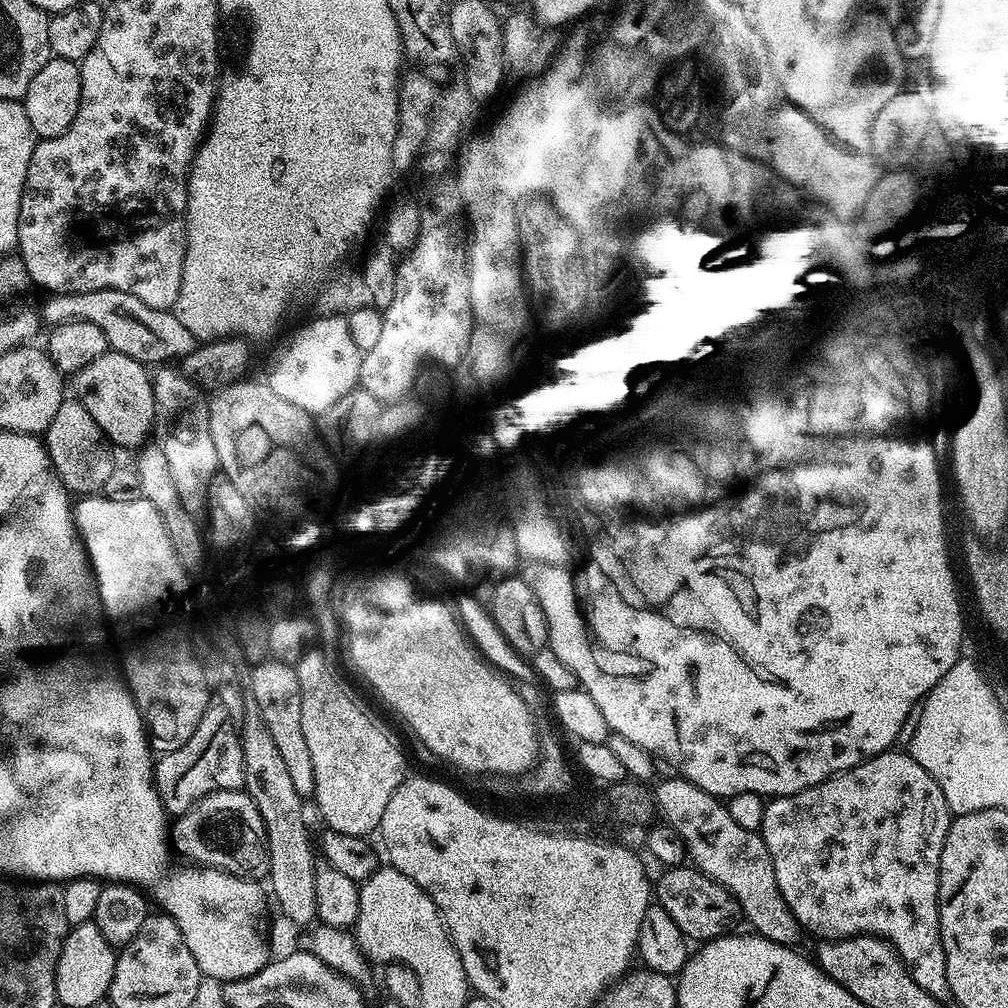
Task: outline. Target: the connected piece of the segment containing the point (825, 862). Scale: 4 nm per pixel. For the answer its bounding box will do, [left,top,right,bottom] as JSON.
[762,755,957,1006]

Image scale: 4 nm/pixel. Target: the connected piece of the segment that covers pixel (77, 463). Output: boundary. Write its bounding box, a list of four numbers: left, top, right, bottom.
[46,394,117,490]

